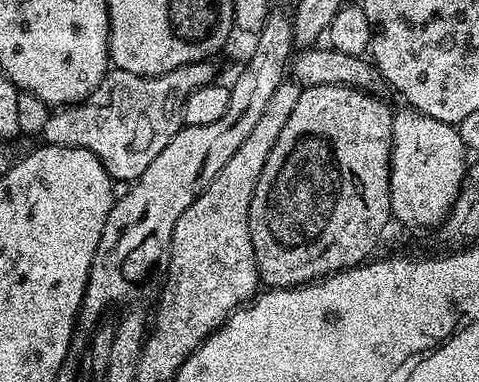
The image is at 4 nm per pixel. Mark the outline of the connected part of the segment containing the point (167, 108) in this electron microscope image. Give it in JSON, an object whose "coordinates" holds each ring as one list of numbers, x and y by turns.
{"coordinates":[[203,59,161,75,139,75,109,70,104,80,82,103,57,107,49,114,42,132,45,144,86,149,102,161,113,180,134,181,146,173,146,165,170,145,184,123,184,102,195,90,215,84,215,62]]}

